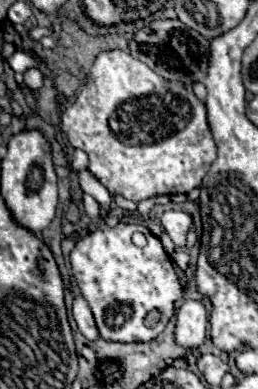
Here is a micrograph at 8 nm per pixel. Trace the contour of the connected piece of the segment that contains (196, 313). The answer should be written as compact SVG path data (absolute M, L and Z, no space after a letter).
M184 301L178 309L176 319L176 341L182 347L198 347L206 339L208 329L208 311L200 301Z

